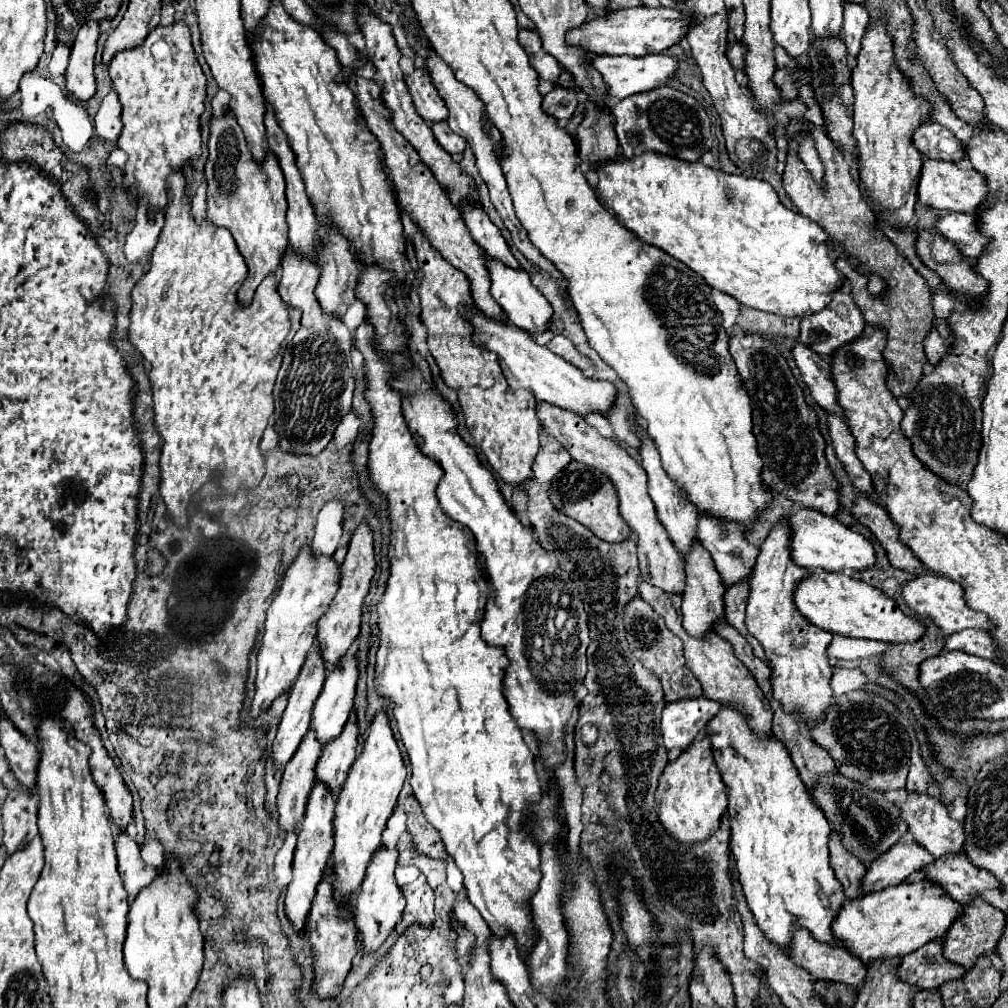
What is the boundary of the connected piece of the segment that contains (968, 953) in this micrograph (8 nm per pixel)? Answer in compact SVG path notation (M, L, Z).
M977 897L969 907L965 907L963 915L947 931L945 945L943 945L943 957L957 965L963 965L965 969L971 969L979 957L995 953L995 947L1003 935L1003 929L1005 929L1005 913L989 905L985 899Z

